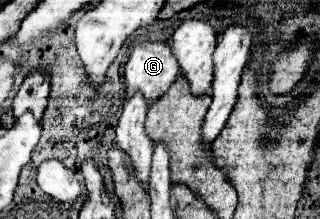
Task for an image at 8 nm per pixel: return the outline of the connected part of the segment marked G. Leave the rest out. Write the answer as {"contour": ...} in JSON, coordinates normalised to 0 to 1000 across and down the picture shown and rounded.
{"contour":[[[434,192],[391,292],[397,411],[441,411],[478,466],[559,347],[559,292],[522,192]]]}

